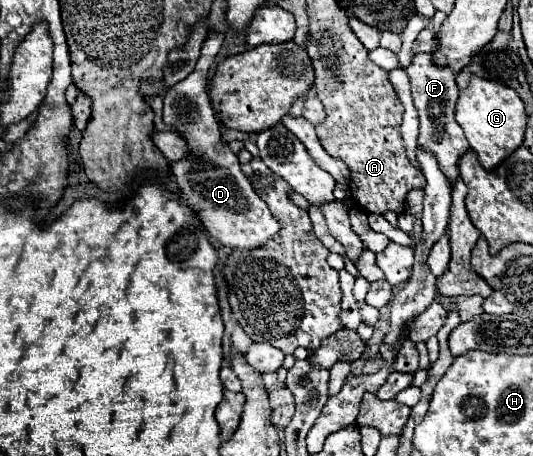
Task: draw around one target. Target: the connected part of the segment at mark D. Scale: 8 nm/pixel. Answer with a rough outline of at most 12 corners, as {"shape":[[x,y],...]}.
{"shape":[[195,71],[165,93],[163,121],[191,151],[171,165],[209,235],[233,249],[281,227],[221,139],[207,73]]}

